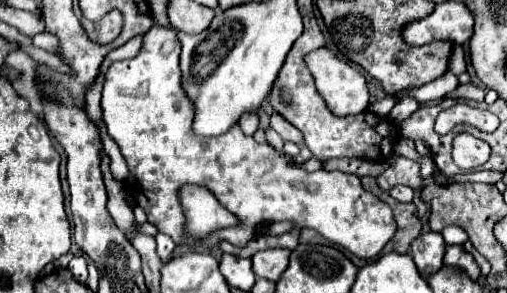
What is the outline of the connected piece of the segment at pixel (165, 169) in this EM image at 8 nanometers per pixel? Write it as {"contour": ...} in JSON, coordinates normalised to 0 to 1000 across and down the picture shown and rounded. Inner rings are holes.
{"contour":[[[304,85],[284,119],[284,154],[276,181],[264,201],[225,208],[205,263],[205,304],[201,304],[205,420],[213,433],[213,461],[237,502],[237,522],[249,543],[252,577],[256,577],[249,652],[264,679],[268,672],[276,679],[272,693],[288,720],[292,754],[304,761],[316,795],[335,802],[347,836],[363,836],[367,829],[367,816],[359,809],[363,734],[351,693],[351,645],[367,625],[391,625],[391,631],[406,631],[446,713],[469,734],[477,768],[462,782],[426,788],[402,823],[402,836],[383,836],[383,850],[426,843],[438,816],[454,823],[458,836],[477,843],[485,823],[501,809],[497,802],[501,768],[513,768],[517,754],[529,754],[529,761],[576,754],[588,782],[596,775],[623,782],[639,816],[686,850],[694,870],[710,884],[742,877],[757,850],[757,836],[773,816],[781,788],[781,761],[773,747],[769,706],[753,693],[746,672],[738,672],[734,659],[722,659],[714,645],[706,597],[675,590],[675,584],[639,584],[639,577],[607,590],[600,570],[572,570],[568,549],[576,549],[576,536],[548,522],[529,488],[517,488],[517,495],[505,488],[497,468],[485,468],[469,427],[462,427],[438,468],[418,468],[418,474],[387,468],[379,454],[375,427],[383,399],[383,365],[355,297],[355,229],[351,229],[355,167],[359,154],[339,85],[327,85],[327,92]]]}

